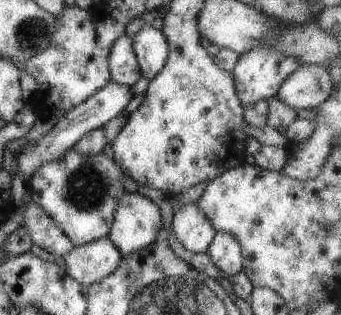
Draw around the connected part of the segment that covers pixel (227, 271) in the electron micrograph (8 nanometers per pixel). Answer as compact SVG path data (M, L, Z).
M216 232L205 254L212 261L212 265L227 279L241 271L240 245L230 233Z

